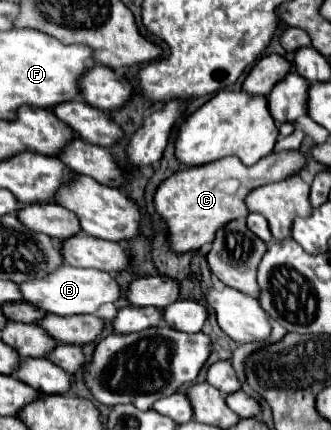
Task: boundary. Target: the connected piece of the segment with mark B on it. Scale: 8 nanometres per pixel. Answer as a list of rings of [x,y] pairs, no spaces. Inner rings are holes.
[[[59,266],[55,272],[43,276],[43,278],[33,278],[29,282],[19,284],[21,296],[25,302],[51,312],[59,316],[71,316],[71,314],[93,314],[101,304],[105,302],[115,302],[119,298],[119,286],[107,272],[99,270],[89,270],[89,268],[73,268],[73,266]]]

